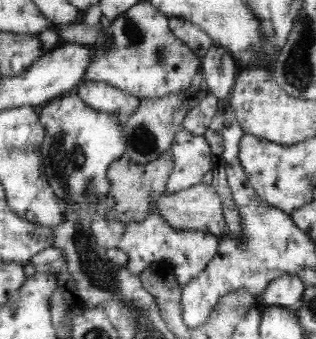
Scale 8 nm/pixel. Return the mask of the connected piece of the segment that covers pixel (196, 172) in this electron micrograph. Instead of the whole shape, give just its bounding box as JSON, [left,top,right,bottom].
[165,129,211,192]

